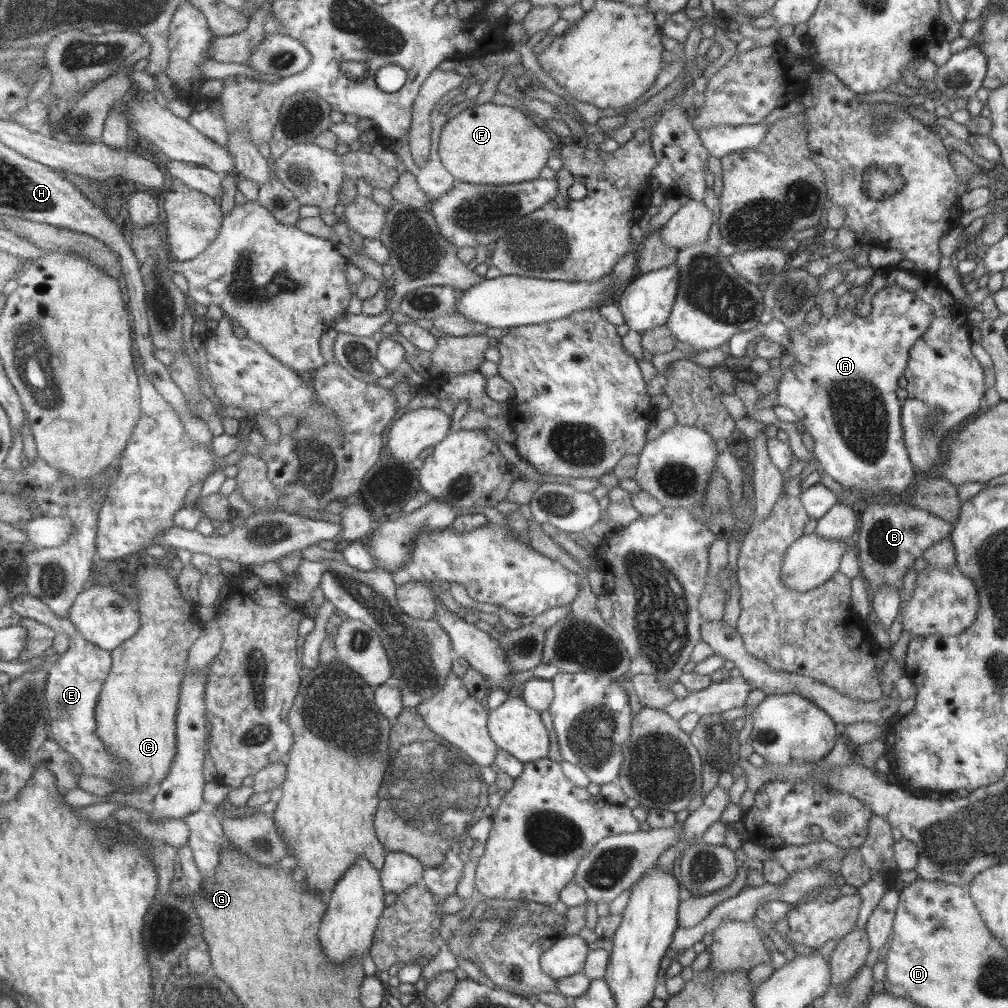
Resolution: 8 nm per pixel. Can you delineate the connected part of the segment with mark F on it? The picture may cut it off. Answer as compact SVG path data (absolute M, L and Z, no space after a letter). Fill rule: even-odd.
M490 101L468 106L453 118L446 119L446 124L441 127L438 140L438 156L441 165L448 174L451 174L454 181L469 184L517 184L517 182L539 178L540 171L546 166L554 145L538 125L536 119L523 115L514 107L497 105Z

